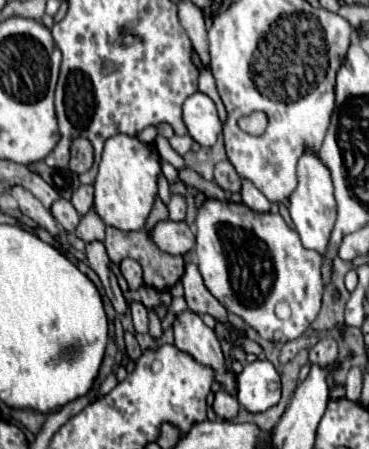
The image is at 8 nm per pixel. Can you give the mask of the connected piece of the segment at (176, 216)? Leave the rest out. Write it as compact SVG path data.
M174 194L172 200L170 200L170 204L168 204L168 212L170 212L170 220L184 222L184 218L186 218L186 202L184 202L184 196Z

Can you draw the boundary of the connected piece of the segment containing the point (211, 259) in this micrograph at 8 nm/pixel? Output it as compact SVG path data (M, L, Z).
M206 198L196 218L196 264L212 296L230 312L238 314L262 338L286 344L300 338L314 322L322 298L322 256L302 246L298 232L292 230L280 214L252 212L244 204Z

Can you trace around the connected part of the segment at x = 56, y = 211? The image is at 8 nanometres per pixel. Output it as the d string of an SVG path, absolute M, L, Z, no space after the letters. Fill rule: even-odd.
M64 198L56 200L56 202L52 204L50 212L52 212L54 220L56 220L66 232L74 232L74 230L76 230L76 224L80 222L80 214L72 208L72 204L70 204L68 200L64 200Z

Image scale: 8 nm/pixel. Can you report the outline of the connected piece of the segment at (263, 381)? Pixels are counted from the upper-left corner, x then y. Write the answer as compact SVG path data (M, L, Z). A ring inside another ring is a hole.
M256 360L246 364L242 374L238 376L236 400L244 406L244 410L258 414L276 406L282 396L280 374L268 360Z

